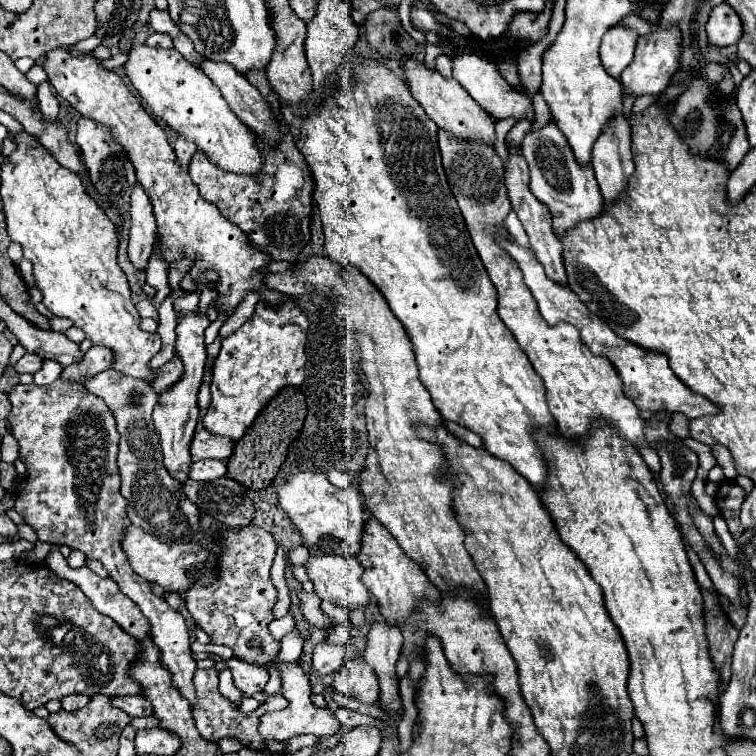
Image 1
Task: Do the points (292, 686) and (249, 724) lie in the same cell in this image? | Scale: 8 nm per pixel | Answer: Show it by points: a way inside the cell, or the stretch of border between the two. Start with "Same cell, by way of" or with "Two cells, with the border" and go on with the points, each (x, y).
Two cells, with the border (281, 693), (288, 700), (287, 708), (281, 711), (266, 713), (260, 719), (258, 729), (261, 736), (264, 736), (267, 740), (285, 741)

